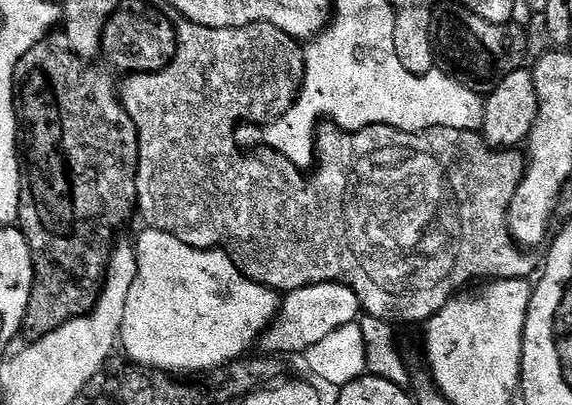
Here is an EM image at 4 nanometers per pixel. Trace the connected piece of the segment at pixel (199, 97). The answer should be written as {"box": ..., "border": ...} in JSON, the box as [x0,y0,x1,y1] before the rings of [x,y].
{"box":[122,21,538,323],"border":[[[191,21],[189,25],[182,27],[182,34],[180,36],[180,57],[176,57],[176,65],[172,65],[172,69],[168,69],[168,73],[162,71],[147,73],[140,73],[137,77],[129,79],[125,85],[122,85],[122,100],[124,102],[124,109],[130,115],[130,119],[134,123],[134,127],[138,131],[138,171],[136,172],[136,186],[138,187],[138,213],[139,216],[144,216],[145,226],[157,229],[159,233],[168,233],[171,237],[176,237],[183,245],[189,245],[195,249],[223,249],[227,253],[230,260],[235,263],[241,271],[249,277],[254,283],[265,285],[267,289],[275,289],[277,294],[287,295],[298,291],[302,287],[310,287],[318,283],[338,283],[350,287],[354,291],[354,295],[358,295],[360,300],[361,310],[367,316],[377,317],[389,323],[397,323],[396,321],[420,321],[426,323],[429,321],[437,311],[448,301],[453,300],[461,292],[460,289],[463,285],[468,285],[471,281],[476,281],[479,277],[488,277],[484,279],[499,279],[502,281],[514,281],[517,279],[531,278],[537,272],[538,261],[531,257],[531,252],[525,251],[514,240],[508,230],[508,208],[510,207],[511,200],[515,196],[516,188],[519,187],[521,178],[525,173],[526,161],[523,156],[520,157],[516,151],[509,151],[504,147],[493,147],[484,140],[479,132],[471,129],[455,129],[454,127],[442,127],[440,129],[427,129],[421,133],[405,133],[401,129],[395,129],[389,125],[372,125],[365,129],[357,129],[355,131],[345,131],[339,129],[334,123],[324,123],[319,126],[316,135],[316,156],[314,158],[314,168],[312,174],[308,178],[304,178],[299,168],[290,163],[290,159],[286,159],[281,153],[276,152],[275,149],[265,148],[263,150],[264,157],[251,157],[248,153],[243,153],[242,150],[236,146],[236,124],[239,121],[260,121],[259,123],[267,122],[269,119],[281,117],[285,111],[291,107],[292,102],[296,100],[300,92],[300,82],[304,80],[304,52],[302,45],[297,38],[290,36],[289,33],[284,33],[278,27],[274,27],[268,21],[259,21],[258,23],[250,23],[243,25],[237,29],[211,29],[210,27],[202,27],[198,23]]]}

